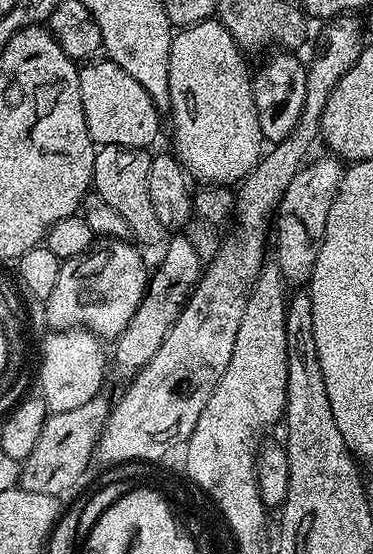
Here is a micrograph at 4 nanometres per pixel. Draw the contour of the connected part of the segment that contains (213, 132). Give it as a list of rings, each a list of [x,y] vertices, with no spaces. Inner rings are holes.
[[[215,17],[208,18],[204,22],[199,22],[193,26],[186,26],[177,29],[172,35],[172,43],[170,44],[170,60],[168,61],[168,71],[170,72],[170,115],[172,114],[172,146],[176,158],[180,161],[180,165],[193,179],[201,178],[201,183],[215,184],[217,186],[227,187],[228,182],[233,184],[239,183],[248,177],[256,165],[260,163],[262,157],[262,149],[260,144],[265,141],[262,132],[259,130],[258,111],[255,107],[254,92],[252,91],[252,74],[250,66],[244,63],[245,55],[242,53],[241,47],[237,46],[234,36],[230,36],[230,32]]]

